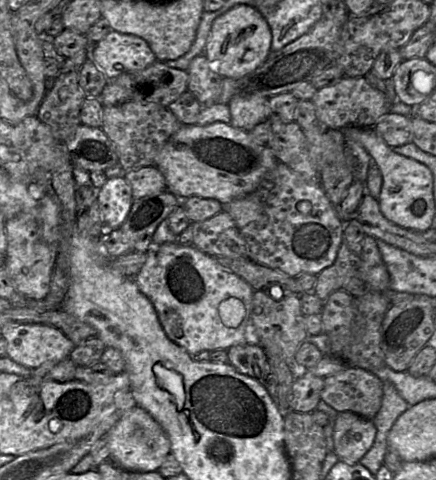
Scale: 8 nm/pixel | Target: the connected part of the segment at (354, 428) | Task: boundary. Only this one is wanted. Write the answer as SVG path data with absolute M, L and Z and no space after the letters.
M340 412L334 425L334 453L340 461L359 463L372 447L376 432L371 420L353 412Z

